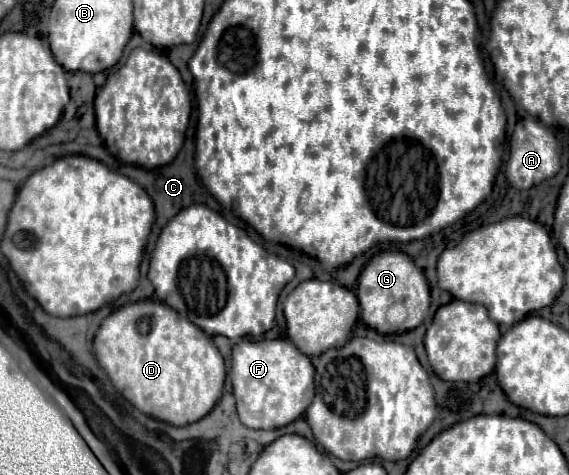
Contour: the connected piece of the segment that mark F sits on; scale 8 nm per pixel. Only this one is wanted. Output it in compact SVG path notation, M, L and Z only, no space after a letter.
M288 338L236 343L230 381L240 421L250 429L286 427L304 415L314 397L314 365Z

